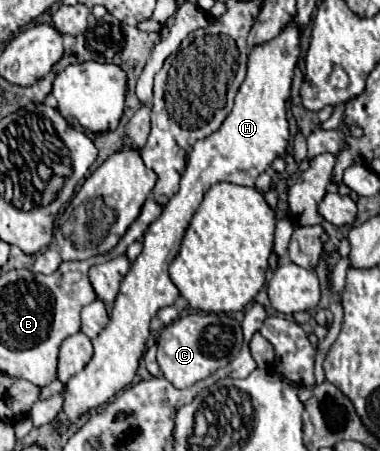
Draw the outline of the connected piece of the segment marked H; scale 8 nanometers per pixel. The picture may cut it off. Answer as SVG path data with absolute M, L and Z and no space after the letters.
M295 17L291 23L287 23L283 27L283 31L267 41L267 43L259 43L255 47L251 47L249 51L249 65L247 65L247 77L241 83L237 95L235 95L235 105L231 115L223 121L223 125L211 133L207 139L201 139L193 145L193 151L189 155L189 163L187 163L187 171L181 179L181 189L167 201L163 213L159 215L159 219L155 219L149 229L145 231L143 237L143 251L141 255L131 263L129 273L125 275L125 279L121 281L121 291L115 299L115 307L111 311L111 321L109 325L93 339L93 357L91 361L83 367L83 371L79 371L77 375L73 375L67 385L65 385L65 393L63 393L63 407L61 411L55 415L55 429L59 433L69 431L71 425L75 425L85 413L105 405L111 397L115 397L119 391L123 391L127 385L131 385L133 377L137 375L137 367L139 367L139 359L145 351L145 343L151 335L149 323L155 317L155 313L161 307L173 305L175 299L179 297L179 289L173 285L173 281L169 279L169 265L175 259L175 255L179 253L179 245L181 239L199 207L199 203L203 201L203 195L209 191L211 185L227 181L227 183L235 183L235 185L243 185L243 187L255 187L255 179L267 171L273 163L273 159L281 157L287 149L289 143L289 125L287 125L287 109L285 103L289 99L291 93L291 81L293 81L293 73L295 73L295 65L301 53L301 29L295 23Z

